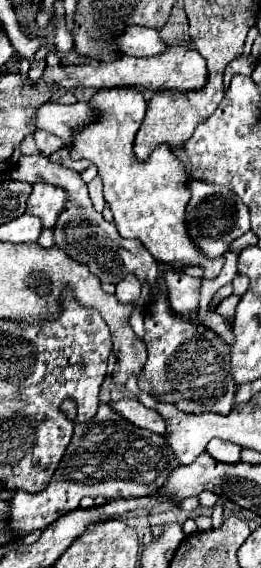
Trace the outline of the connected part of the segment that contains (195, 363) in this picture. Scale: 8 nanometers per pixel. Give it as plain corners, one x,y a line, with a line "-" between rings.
159,277
159,293
155,301
145,309
145,345
149,351
141,391
147,391
163,403
175,405
183,413
229,413
233,409
235,379
231,373
231,351
229,345
211,329
203,325
185,323
169,313
167,287

